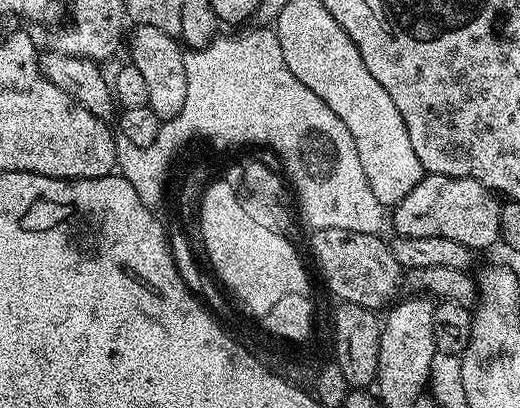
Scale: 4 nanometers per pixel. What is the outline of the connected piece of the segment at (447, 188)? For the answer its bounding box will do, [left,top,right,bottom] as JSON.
[391,174,501,252]

